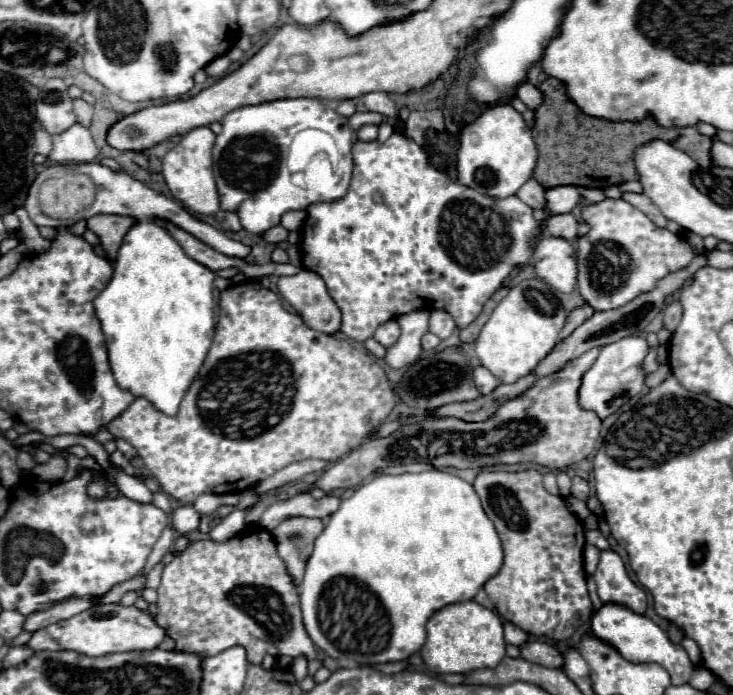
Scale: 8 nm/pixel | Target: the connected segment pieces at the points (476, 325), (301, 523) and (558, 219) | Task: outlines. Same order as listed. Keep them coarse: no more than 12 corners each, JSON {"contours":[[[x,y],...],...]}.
{"contours":[[[507,287],[495,291],[481,315],[459,331],[461,343],[473,343],[495,305],[507,295]],[[285,519],[271,531],[297,585],[323,521]],[[573,213],[553,215],[545,231],[553,237],[577,239],[579,223]]]}

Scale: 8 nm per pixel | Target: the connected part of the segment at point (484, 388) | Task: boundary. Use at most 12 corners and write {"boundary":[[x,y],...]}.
{"boundary":[[475,367],[475,387],[483,395],[499,385],[491,371]]}

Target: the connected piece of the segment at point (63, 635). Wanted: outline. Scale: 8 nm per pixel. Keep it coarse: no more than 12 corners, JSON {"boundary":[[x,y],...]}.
{"boundary":[[99,605],[35,631],[33,651],[155,649],[149,611]]}

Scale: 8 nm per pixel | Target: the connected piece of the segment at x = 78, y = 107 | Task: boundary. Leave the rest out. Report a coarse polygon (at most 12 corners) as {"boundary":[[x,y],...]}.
{"boundary":[[75,99],[77,121],[89,127],[93,117],[91,103],[83,99]]}

